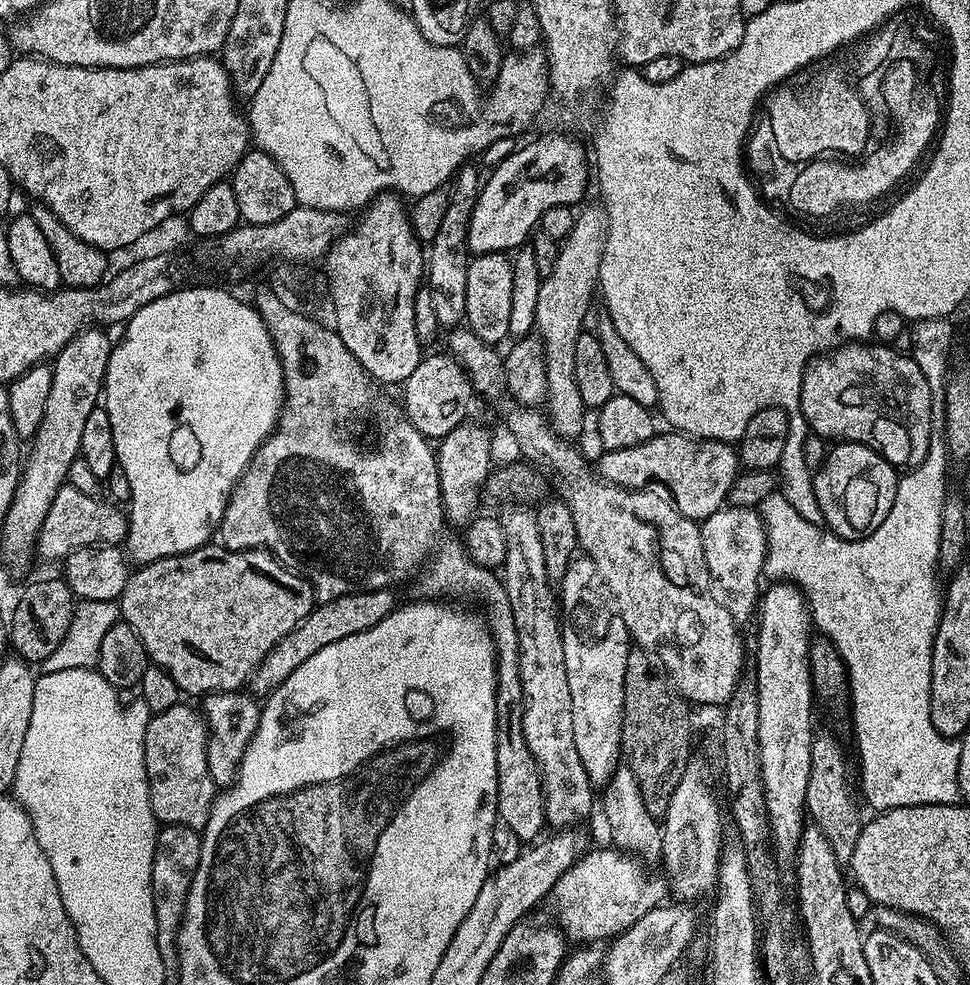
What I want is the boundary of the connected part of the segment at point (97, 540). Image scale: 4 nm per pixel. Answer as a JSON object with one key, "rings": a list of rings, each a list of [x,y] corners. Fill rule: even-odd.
{"rings":[[[71,486],[60,488],[50,502],[40,533],[36,535],[35,555],[40,555],[44,560],[60,562],[78,548],[119,545],[128,534],[126,516],[123,511],[116,509],[119,507],[115,503],[107,503],[103,504],[100,498],[82,494],[82,490],[74,490]]]}

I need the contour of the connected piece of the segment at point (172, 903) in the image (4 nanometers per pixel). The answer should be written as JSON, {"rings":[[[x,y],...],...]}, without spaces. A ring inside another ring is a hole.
{"rings":[[[166,824],[157,831],[154,862],[152,863],[152,893],[154,894],[154,922],[158,950],[162,954],[165,969],[177,967],[178,953],[176,939],[180,934],[179,926],[184,920],[184,903],[190,894],[190,882],[198,870],[200,861],[201,833],[195,828],[181,824]]]}

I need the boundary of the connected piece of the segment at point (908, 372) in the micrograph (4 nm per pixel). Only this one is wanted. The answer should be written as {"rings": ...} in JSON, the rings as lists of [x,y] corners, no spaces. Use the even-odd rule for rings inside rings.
{"rings":[[[849,342],[839,344],[829,352],[822,352],[812,359],[806,366],[802,378],[802,390],[800,391],[800,409],[808,423],[809,433],[813,437],[821,436],[828,442],[847,442],[850,444],[864,444],[870,450],[874,450],[882,458],[886,458],[894,466],[900,464],[911,465],[913,462],[926,458],[926,446],[930,446],[930,426],[932,425],[932,395],[930,385],[926,383],[926,377],[922,370],[918,370],[918,362],[914,362],[907,351],[899,352],[899,347],[889,346],[879,342]]]}

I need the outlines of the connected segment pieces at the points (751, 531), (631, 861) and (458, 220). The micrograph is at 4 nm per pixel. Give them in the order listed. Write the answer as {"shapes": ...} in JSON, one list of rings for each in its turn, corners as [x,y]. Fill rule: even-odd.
{"shapes":[[[[725,506],[710,514],[700,524],[702,554],[706,554],[706,566],[712,579],[712,591],[718,602],[730,610],[737,622],[753,619],[762,592],[764,559],[766,558],[766,534],[764,523],[756,508]]],[[[615,846],[607,847],[596,848],[593,852],[592,849],[585,851],[584,855],[574,862],[574,866],[570,866],[570,870],[566,870],[566,874],[562,874],[558,882],[554,882],[550,893],[553,906],[560,908],[558,923],[565,937],[569,941],[577,940],[575,943],[580,946],[592,946],[600,942],[596,940],[607,941],[619,936],[621,932],[634,926],[634,922],[646,918],[650,910],[659,908],[670,896],[667,879],[659,871],[647,872],[644,869],[647,867],[637,857],[622,852]]],[[[472,162],[465,163],[453,175],[450,181],[450,203],[446,206],[446,214],[442,218],[442,226],[438,234],[430,241],[426,252],[426,287],[430,290],[430,298],[434,298],[434,314],[438,314],[441,329],[451,330],[464,320],[466,310],[466,270],[470,253],[468,250],[468,223],[472,217],[472,206],[476,203],[476,195],[482,187],[482,175]]]]}

